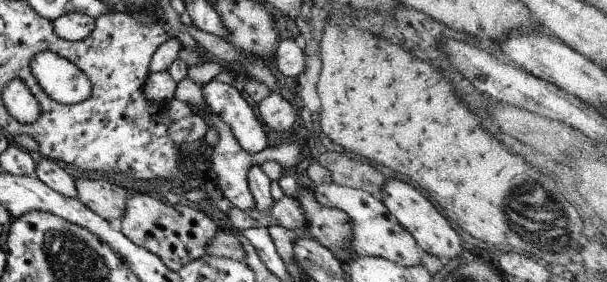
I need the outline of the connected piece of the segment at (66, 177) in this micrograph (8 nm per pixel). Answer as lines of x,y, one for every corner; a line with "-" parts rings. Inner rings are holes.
36,157
33,175
60,195
76,198
73,178
57,165
56,160

